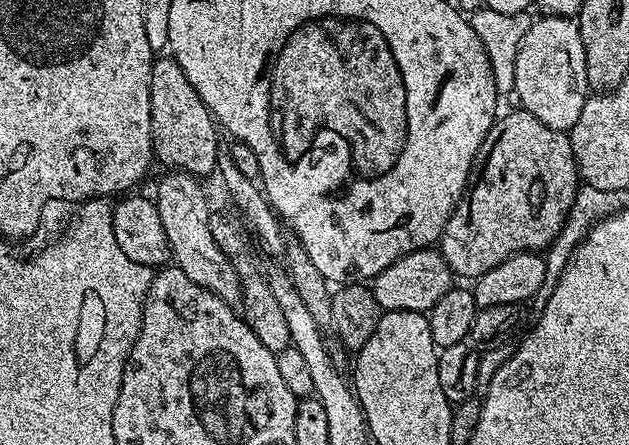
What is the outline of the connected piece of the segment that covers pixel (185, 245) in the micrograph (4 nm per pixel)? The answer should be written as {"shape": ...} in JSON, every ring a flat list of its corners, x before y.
{"shape":[[168,170,163,174,165,176,156,188,154,199,166,230,166,238,170,242,171,259,175,267,180,268,190,282,198,282,198,286,210,290,210,294,229,304,233,310,239,309,244,302,242,282,234,266,230,266,230,258,222,254,218,242,214,242,214,234,210,234,212,212,208,208,208,196,200,185,203,183,185,172]]}

